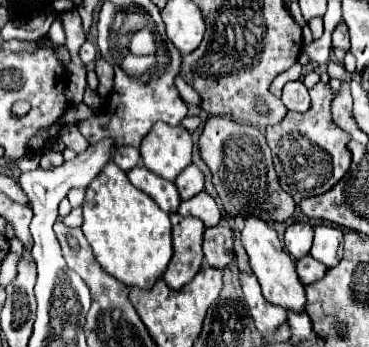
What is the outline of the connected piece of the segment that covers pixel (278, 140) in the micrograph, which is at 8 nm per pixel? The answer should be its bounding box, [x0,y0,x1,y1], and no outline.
[266,83,350,199]

